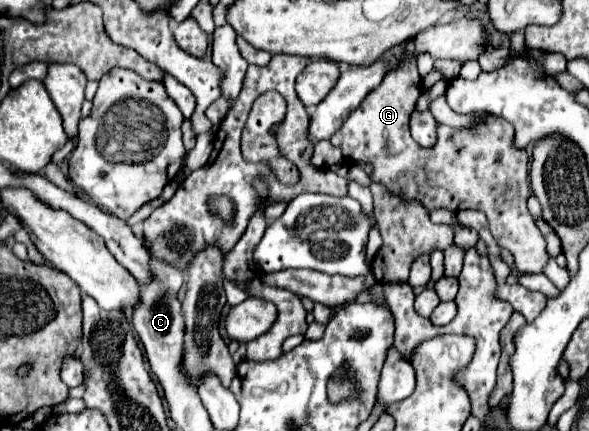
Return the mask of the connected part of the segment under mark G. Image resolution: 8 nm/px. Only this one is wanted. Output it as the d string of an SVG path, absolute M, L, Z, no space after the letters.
M414 58L400 62L397 69L384 76L382 84L364 98L364 102L348 116L342 128L330 138L332 146L342 150L344 162L352 162L362 168L370 166L372 182L386 186L390 194L402 200L420 202L428 212L436 208L446 208L450 212L460 212L460 210L484 212L494 240L498 242L500 248L506 248L512 252L518 272L540 274L548 264L550 254L546 250L546 240L528 210L528 198L532 196L530 176L528 176L528 154L524 148L518 148L514 144L514 126L494 116L484 116L470 128L452 128L452 126L438 124L436 144L432 148L422 148L410 136L409 128L411 113L421 94L420 86L413 81L417 78L417 63Z

